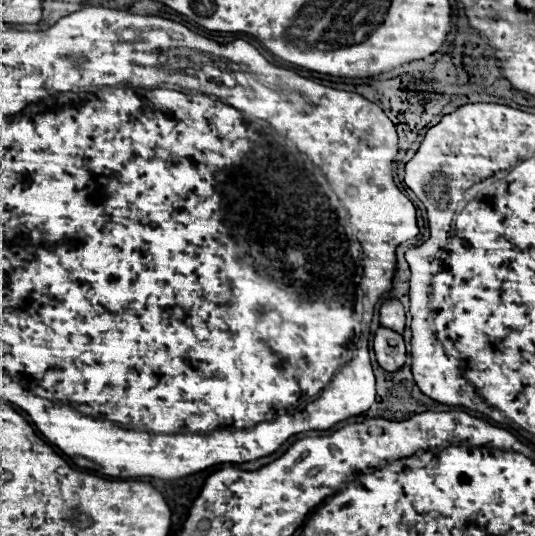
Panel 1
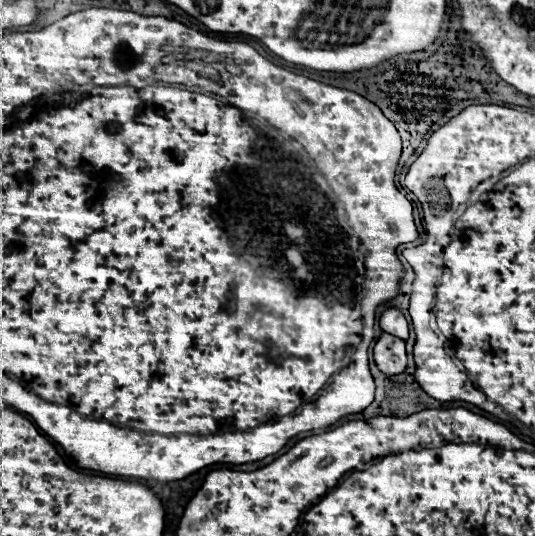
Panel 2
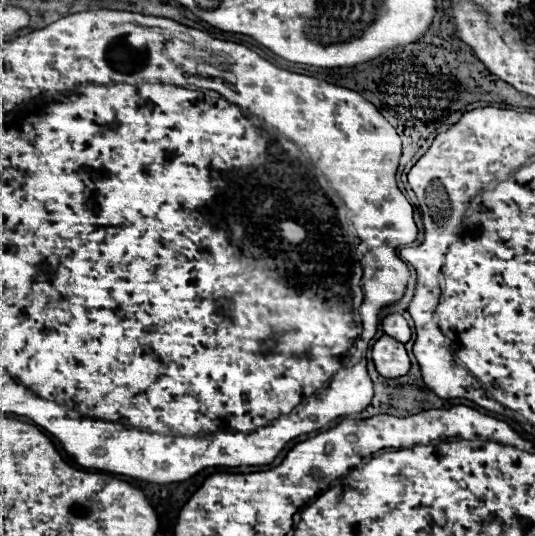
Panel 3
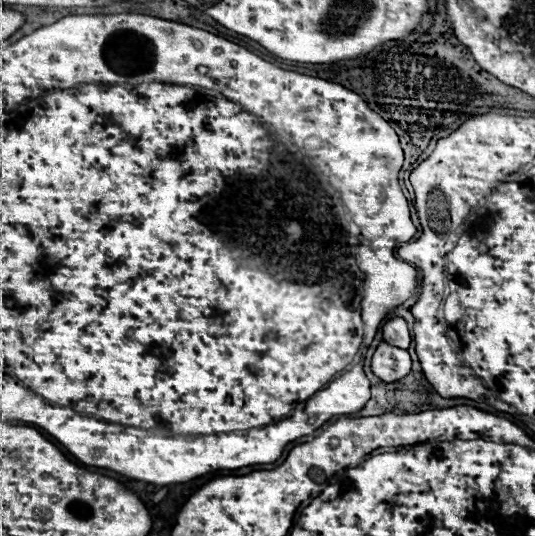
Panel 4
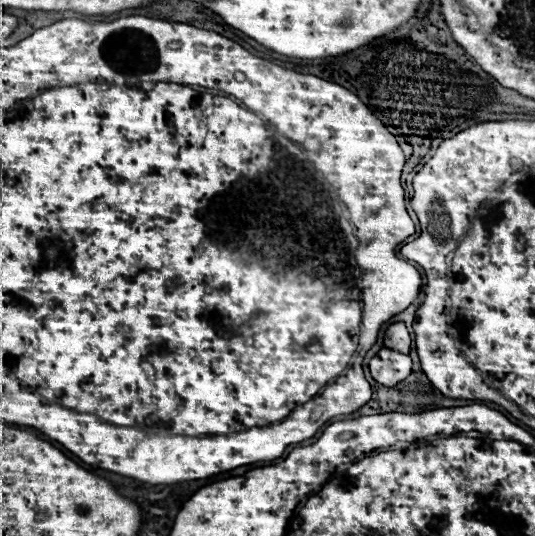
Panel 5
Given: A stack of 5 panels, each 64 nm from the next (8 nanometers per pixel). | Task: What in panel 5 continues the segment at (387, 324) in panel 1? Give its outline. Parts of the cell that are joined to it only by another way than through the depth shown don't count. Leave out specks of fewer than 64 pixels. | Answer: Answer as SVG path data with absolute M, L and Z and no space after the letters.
M402 322L390 324L386 328L384 346L390 350L400 350L402 354L410 354L410 334Z

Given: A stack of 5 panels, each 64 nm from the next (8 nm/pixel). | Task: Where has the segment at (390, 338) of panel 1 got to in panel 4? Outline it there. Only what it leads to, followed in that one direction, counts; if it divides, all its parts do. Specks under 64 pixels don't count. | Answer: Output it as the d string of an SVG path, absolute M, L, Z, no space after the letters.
M380 342L372 356L372 372L378 376L382 382L398 382L404 376L410 374L410 354L402 348L390 346L386 342Z

